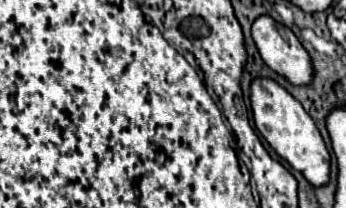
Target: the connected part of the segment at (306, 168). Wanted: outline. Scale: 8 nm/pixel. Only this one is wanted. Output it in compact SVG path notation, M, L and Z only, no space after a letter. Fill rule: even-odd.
M253 78L249 86L249 100L253 110L255 128L261 132L261 136L269 142L269 146L287 160L295 170L299 170L313 186L323 186L329 180L329 152L325 148L325 142L311 120L311 116L303 110L301 102L293 98L283 86L279 86L271 78Z

